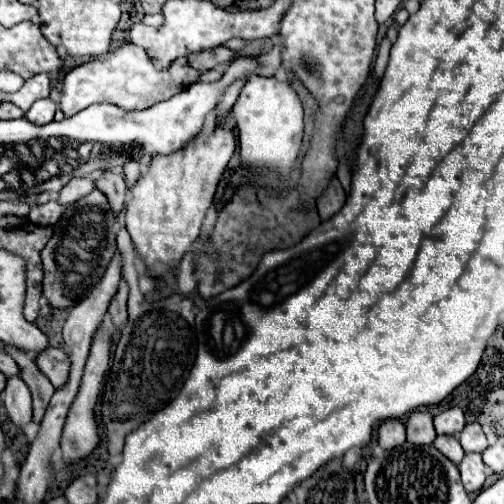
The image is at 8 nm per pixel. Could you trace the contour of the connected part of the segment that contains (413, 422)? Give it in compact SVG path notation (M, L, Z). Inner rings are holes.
M412 412L406 422L406 434L408 434L408 442L412 444L432 444L436 438L432 414Z

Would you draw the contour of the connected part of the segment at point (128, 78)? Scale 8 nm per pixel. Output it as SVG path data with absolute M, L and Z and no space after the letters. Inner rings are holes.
M130 42L70 70L64 76L62 98L58 106L64 112L64 116L74 116L76 112L96 102L112 102L126 110L134 110L134 108L140 110L160 100L172 98L174 94L182 92L186 86L198 82L200 74L202 74L200 70L190 66L188 58L176 58L168 68L156 68L152 56L144 48Z

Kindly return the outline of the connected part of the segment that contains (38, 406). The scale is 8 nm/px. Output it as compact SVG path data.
M6 346L6 352L16 360L16 364L20 366L22 370L22 380L28 384L30 392L32 392L32 400L34 400L34 424L40 424L46 408L48 408L48 402L50 402L50 396L54 394L54 386L50 384L50 380L36 368L34 360L26 356L26 352L18 350L18 348L12 348L12 346Z

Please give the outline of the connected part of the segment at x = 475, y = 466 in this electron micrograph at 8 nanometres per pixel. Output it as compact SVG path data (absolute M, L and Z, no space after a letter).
M466 454L464 460L458 464L462 474L462 484L466 492L480 492L486 480L486 466L482 462L482 454Z

